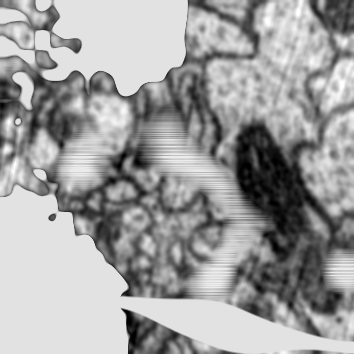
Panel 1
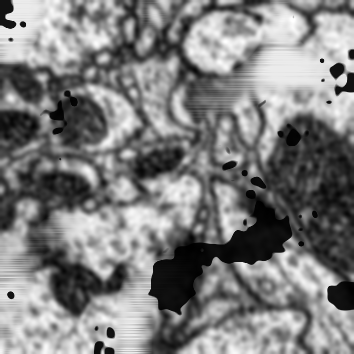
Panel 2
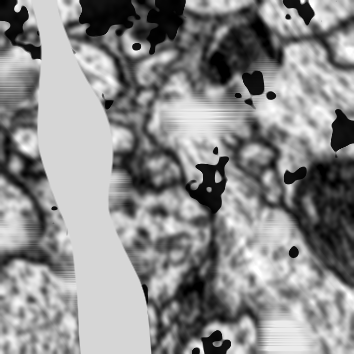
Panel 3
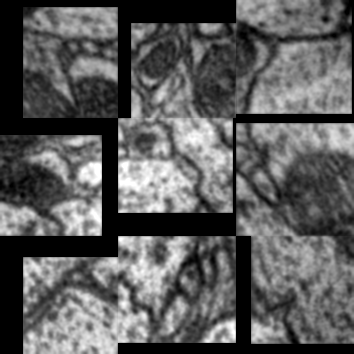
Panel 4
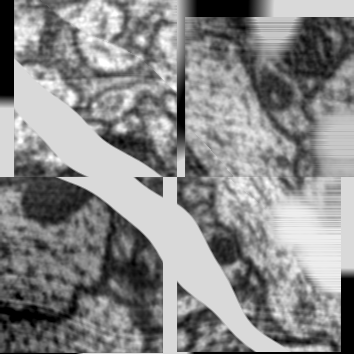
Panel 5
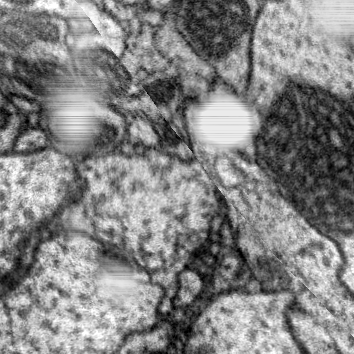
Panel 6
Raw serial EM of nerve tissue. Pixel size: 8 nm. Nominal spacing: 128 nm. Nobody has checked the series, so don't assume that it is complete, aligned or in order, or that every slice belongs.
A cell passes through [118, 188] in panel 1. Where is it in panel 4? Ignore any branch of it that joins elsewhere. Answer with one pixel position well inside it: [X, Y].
[93, 174]

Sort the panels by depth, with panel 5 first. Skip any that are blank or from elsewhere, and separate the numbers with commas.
5, 3, 4, 6, 2, 1

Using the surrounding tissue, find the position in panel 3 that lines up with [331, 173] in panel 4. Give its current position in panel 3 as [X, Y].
[335, 166]

